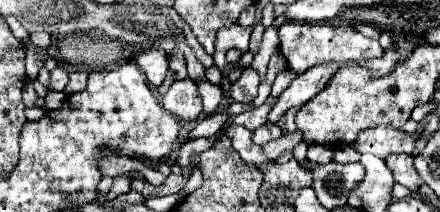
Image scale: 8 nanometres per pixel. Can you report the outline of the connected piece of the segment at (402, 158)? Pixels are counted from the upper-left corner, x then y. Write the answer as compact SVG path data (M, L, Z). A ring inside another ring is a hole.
M390 154L388 160L384 160L388 170L392 172L394 180L406 188L410 188L412 192L416 192L420 188L420 176L414 172L414 164L412 164L412 156L408 154Z

